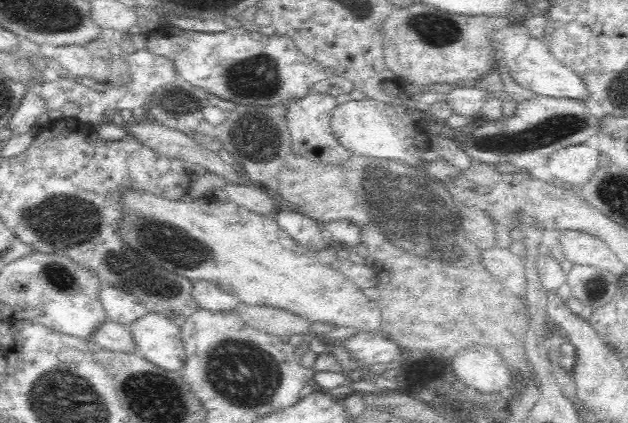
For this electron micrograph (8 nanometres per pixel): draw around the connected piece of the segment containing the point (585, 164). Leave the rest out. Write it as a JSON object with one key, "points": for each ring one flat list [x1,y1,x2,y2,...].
{"points":[[572,145,568,149,558,149,554,157,550,159,550,169,556,179,572,185,582,187,590,183,596,175,596,171,605,164,604,157,599,148,592,145]]}

